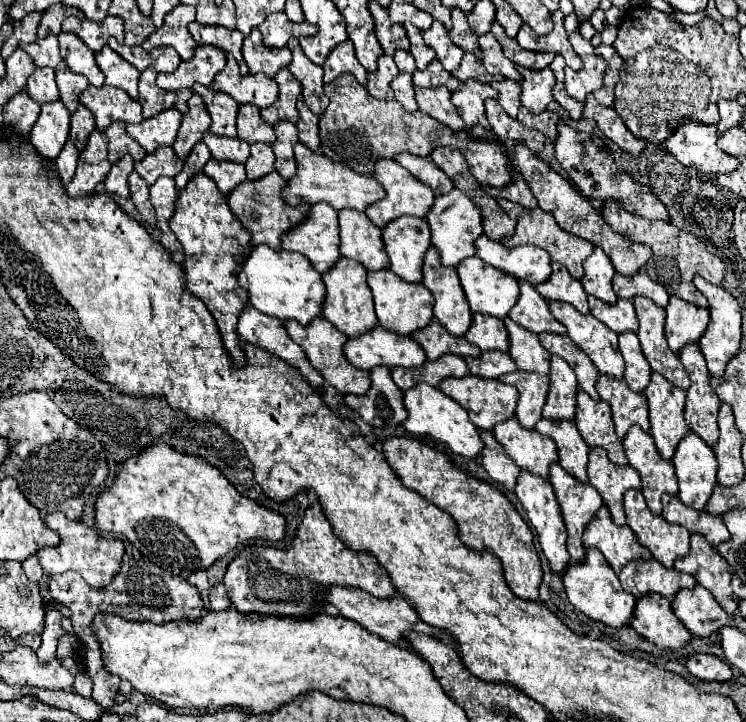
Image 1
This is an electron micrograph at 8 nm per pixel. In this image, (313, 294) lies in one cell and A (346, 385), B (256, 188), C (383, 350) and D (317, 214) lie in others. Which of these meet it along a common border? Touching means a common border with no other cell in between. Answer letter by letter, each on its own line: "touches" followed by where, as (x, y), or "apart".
A: touches (302, 323)
B: touches (268, 246)
C: apart
D: touches (305, 257)

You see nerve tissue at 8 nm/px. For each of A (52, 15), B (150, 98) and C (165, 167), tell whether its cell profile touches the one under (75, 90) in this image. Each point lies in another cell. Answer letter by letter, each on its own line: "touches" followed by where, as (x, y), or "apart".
A: apart
B: apart
C: apart

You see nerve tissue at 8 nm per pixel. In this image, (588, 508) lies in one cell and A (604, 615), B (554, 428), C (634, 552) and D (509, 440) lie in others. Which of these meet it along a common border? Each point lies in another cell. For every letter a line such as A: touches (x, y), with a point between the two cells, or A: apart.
A: touches (580, 561)
B: touches (571, 474)
C: touches (586, 527)
D: touches (549, 469)

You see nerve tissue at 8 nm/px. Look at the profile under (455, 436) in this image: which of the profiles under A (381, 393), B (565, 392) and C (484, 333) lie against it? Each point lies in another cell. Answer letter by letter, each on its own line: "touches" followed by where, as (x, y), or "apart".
A: touches (405, 408)
B: apart
C: apart

